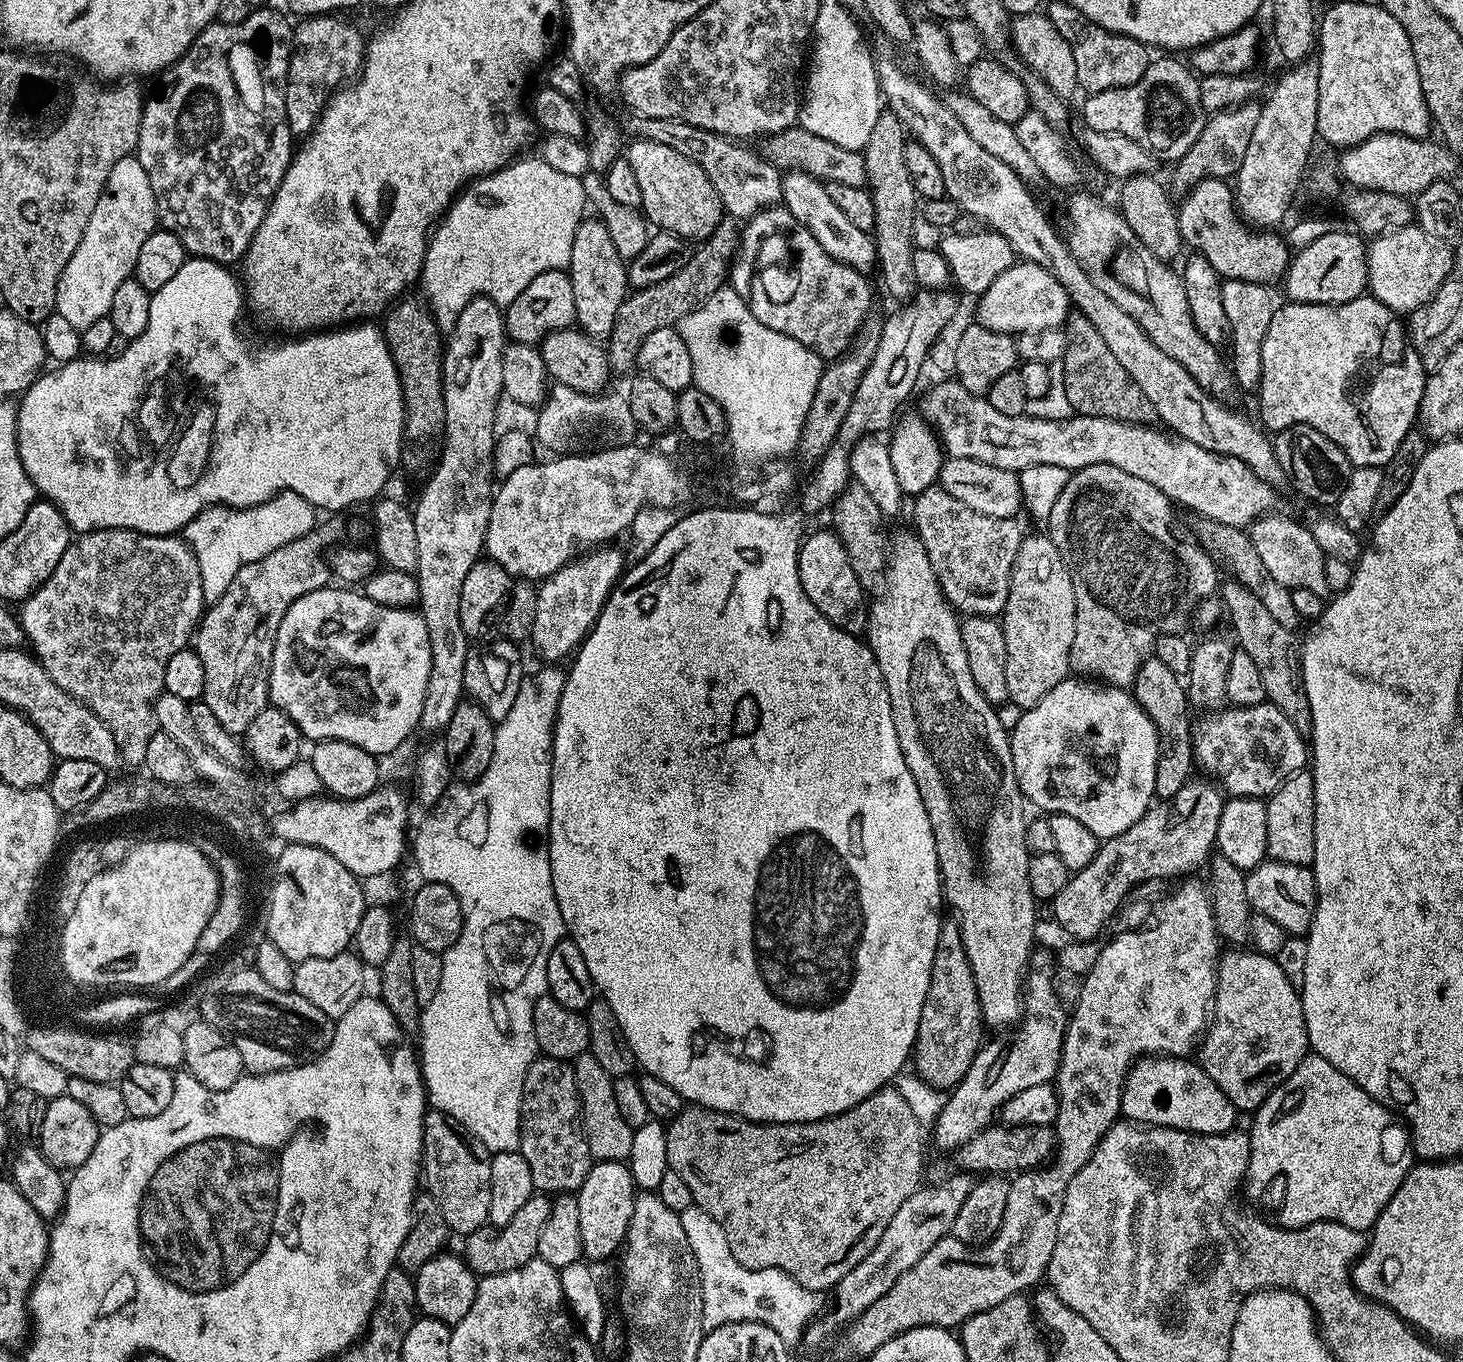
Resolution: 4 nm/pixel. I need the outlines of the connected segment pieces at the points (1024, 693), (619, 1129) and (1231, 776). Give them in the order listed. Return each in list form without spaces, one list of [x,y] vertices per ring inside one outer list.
[[[1044,534],[1044,548],[1020,548],[1012,567],[1008,597],[1006,598],[1006,606],[1002,613],[1002,623],[1004,633],[1006,634],[1006,690],[1008,691],[1008,699],[1011,703],[1023,709],[1038,706],[1038,702],[1042,702],[1042,698],[1046,698],[1046,694],[1050,694],[1050,690],[1054,690],[1054,686],[1058,686],[1062,681],[1069,679],[1070,669],[1068,663],[1070,662],[1070,646],[1074,642],[1075,613],[1074,582],[1070,582],[1070,570],[1066,570],[1066,562],[1062,562],[1062,554],[1058,554],[1058,546],[1054,546],[1051,538]]]
[[[589,1051],[576,1057],[571,1067],[580,1099],[580,1123],[588,1155],[596,1162],[601,1160],[627,1161],[633,1129],[626,1124],[615,1102],[614,1077],[606,1074],[606,1070],[602,1070],[598,1058],[594,1058]]]
[[[1271,702],[1245,708],[1225,706],[1201,716],[1204,717],[1197,719],[1192,729],[1195,763],[1199,767],[1201,764],[1209,772],[1205,773],[1229,797],[1267,798],[1286,778],[1305,771],[1309,763],[1310,748],[1305,737]]]

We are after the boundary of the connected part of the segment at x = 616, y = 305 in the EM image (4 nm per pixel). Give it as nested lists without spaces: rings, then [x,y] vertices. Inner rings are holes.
[[[584,218],[575,228],[568,265],[577,325],[582,332],[593,338],[611,335],[614,318],[617,317],[621,302],[627,296],[630,285],[626,262],[615,249],[605,224],[598,218],[592,220]]]

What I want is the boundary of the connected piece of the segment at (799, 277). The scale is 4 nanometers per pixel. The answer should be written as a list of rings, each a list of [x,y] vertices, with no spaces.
[[[796,230],[790,236],[790,252],[796,255],[796,269],[788,273],[784,266],[763,270],[763,280],[776,282],[777,294],[770,308],[756,308],[754,318],[762,326],[770,326],[817,352],[825,361],[831,362],[851,345],[854,337],[869,319],[872,308],[872,288],[863,271],[852,268],[831,257],[819,245],[814,234]]]

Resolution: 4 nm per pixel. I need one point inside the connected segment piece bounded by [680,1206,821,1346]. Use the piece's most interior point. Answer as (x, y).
(732, 1293)

